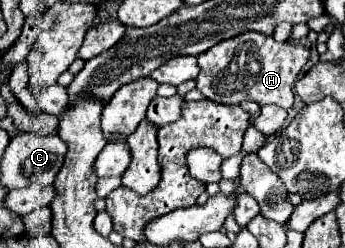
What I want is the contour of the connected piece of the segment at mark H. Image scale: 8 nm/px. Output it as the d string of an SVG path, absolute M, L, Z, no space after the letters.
M257 31L241 33L233 39L225 39L201 53L199 57L201 73L195 79L197 89L211 101L225 105L239 105L241 101L255 101L263 105L279 105L283 109L291 109L293 85L301 67L309 59L309 51L299 43L279 43L269 35L261 35Z

